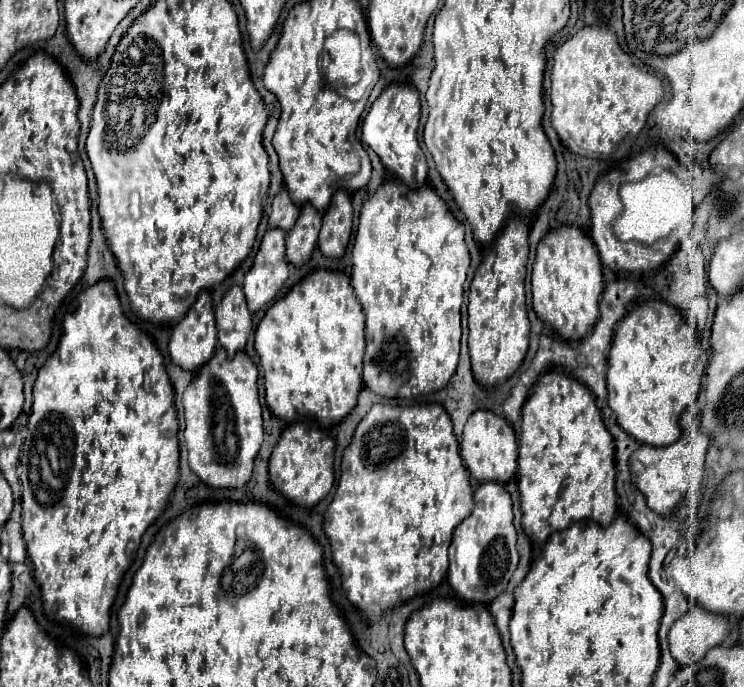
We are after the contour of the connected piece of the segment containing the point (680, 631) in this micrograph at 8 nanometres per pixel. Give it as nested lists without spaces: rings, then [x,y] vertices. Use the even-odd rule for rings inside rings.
[[[692,605],[668,631],[670,653],[680,665],[692,665],[700,661],[708,649],[724,641],[728,627],[728,617]]]

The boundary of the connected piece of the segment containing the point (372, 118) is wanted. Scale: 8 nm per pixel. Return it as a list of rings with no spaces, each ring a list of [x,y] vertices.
[[[408,83],[388,85],[380,97],[372,103],[364,123],[362,123],[362,141],[382,159],[386,169],[394,173],[408,187],[418,189],[428,181],[426,157],[418,145],[418,127],[420,127],[420,101],[418,89]]]

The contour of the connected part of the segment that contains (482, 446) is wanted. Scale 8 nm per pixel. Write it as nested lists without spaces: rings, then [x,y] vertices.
[[[478,409],[468,417],[464,425],[460,455],[464,459],[468,473],[474,479],[506,483],[508,479],[512,479],[516,471],[516,461],[518,461],[518,441],[516,441],[514,429],[504,417],[498,417],[496,413],[486,411],[486,409]]]

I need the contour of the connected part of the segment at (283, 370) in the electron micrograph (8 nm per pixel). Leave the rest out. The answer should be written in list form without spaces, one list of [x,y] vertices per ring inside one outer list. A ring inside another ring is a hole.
[[[316,269],[308,273],[266,311],[256,329],[254,347],[264,371],[266,405],[276,417],[290,423],[312,415],[322,427],[330,427],[354,409],[358,391],[362,389],[364,311],[346,275],[330,269]]]

